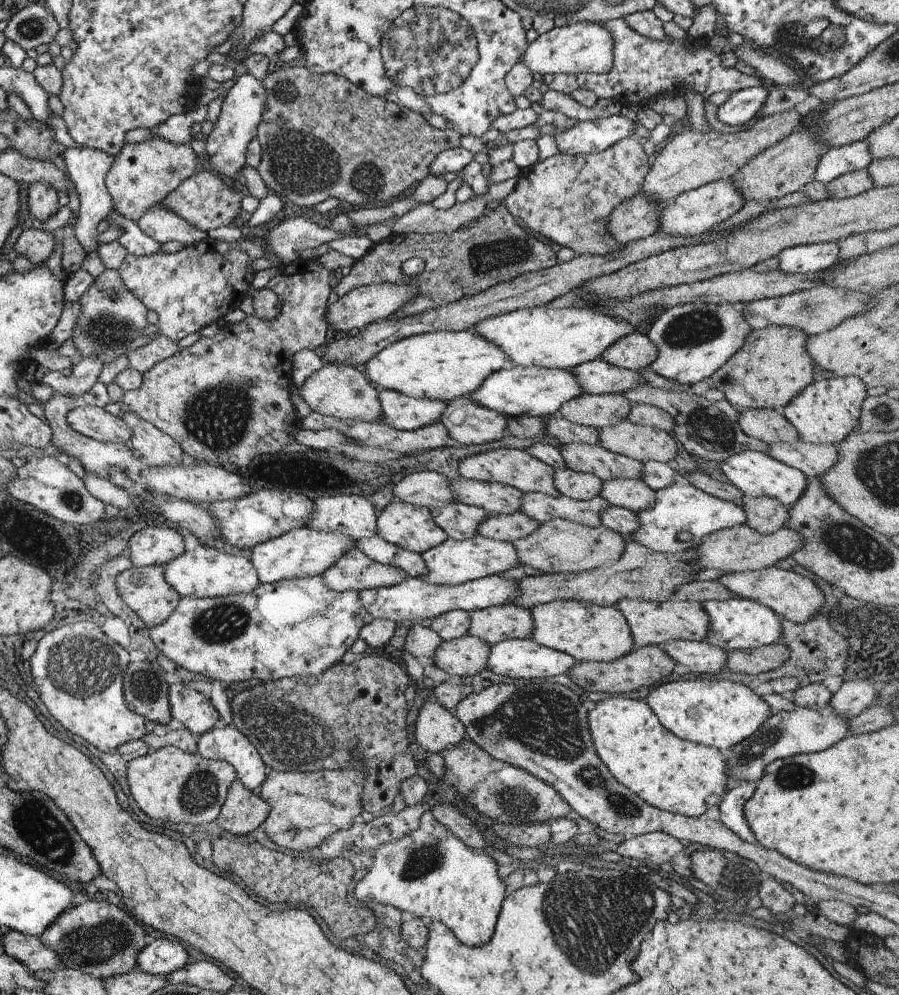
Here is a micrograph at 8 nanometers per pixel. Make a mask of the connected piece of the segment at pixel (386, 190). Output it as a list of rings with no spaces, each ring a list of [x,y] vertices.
[[[271,65],[262,82],[268,100],[255,136],[261,144],[261,161],[256,169],[266,188],[298,206],[312,208],[327,198],[349,202],[352,208],[389,203],[430,175],[430,163],[438,154],[460,147],[460,134],[455,130],[434,128],[422,113],[402,109],[386,97],[371,95],[342,75]]]

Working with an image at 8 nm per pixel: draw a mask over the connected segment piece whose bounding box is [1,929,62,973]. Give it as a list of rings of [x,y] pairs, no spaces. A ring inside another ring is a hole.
[[[3,929],[1,951],[24,963],[32,973],[61,968],[57,954],[45,947],[37,936]]]

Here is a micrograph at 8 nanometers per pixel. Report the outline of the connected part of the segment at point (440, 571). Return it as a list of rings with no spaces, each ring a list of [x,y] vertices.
[[[480,534],[461,541],[448,537],[442,544],[432,547],[422,555],[427,573],[418,578],[435,585],[459,585],[490,575],[500,575],[501,572],[522,565],[511,542],[489,539]]]

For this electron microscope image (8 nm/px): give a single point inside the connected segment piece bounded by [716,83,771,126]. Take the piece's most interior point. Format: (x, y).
(743, 105)

